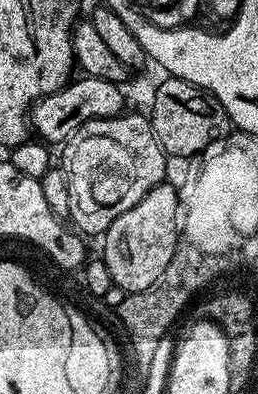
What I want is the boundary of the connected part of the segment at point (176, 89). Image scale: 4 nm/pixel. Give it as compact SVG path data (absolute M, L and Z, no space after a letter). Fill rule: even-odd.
M170 77L155 96L154 109L150 116L152 130L169 158L192 157L203 153L205 147L220 141L233 132L234 126L227 111L211 93L194 83Z

